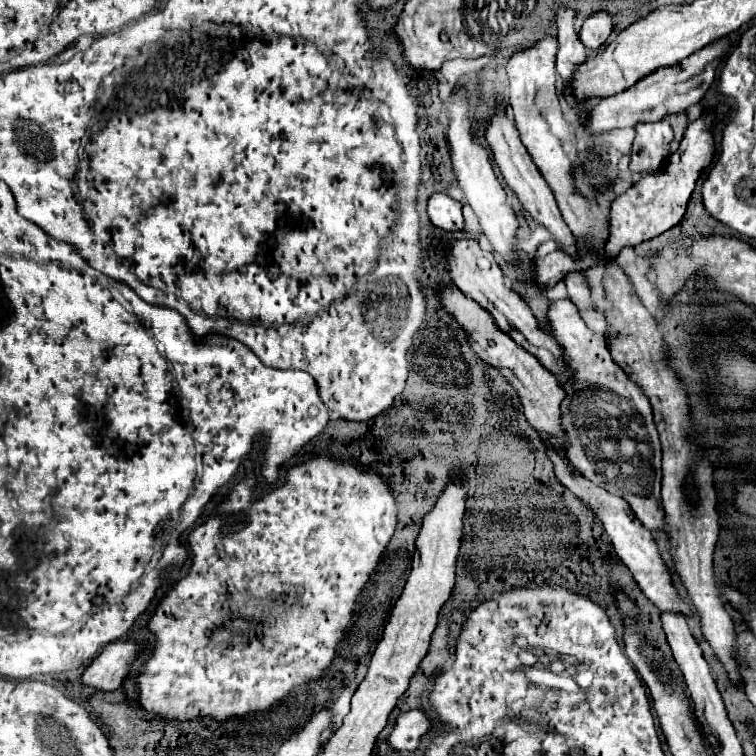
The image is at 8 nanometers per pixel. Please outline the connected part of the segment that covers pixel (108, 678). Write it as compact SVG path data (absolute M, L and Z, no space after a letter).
M118 641L104 647L104 651L86 667L80 677L82 685L100 689L100 691L114 691L122 685L130 661L142 651L140 645L132 641Z

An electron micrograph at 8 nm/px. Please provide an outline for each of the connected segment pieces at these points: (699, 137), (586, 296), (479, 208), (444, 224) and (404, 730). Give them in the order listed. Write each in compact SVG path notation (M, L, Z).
M704 115L702 119L690 123L678 151L672 153L670 159L666 159L666 165L662 169L664 173L644 175L636 187L628 189L624 195L620 195L612 203L610 239L606 243L606 257L616 257L624 245L642 243L678 225L678 221L682 219L686 211L686 203L694 191L694 183L700 171L710 163L714 155L714 141L712 141L710 125L712 125L710 115Z
M566 273L562 281L566 283L568 297L572 299L572 303L578 309L594 309L594 303L590 299L590 287L588 287L584 275L580 275L580 273Z
M464 91L454 93L450 97L448 117L450 117L450 127L448 127L446 135L448 135L450 149L452 149L452 165L454 165L458 183L466 191L466 199L468 199L470 207L474 209L476 217L480 219L480 225L482 225L484 235L488 237L490 245L502 255L504 261L518 263L518 259L512 257L512 253L510 253L510 249L512 249L512 235L518 229L518 221L516 221L516 215L514 215L512 207L508 205L508 199L506 199L506 193L504 193L502 185L498 183L498 179L496 179L496 175L492 171L488 151L482 145L474 143L474 139L472 139L470 119L468 119L468 103L466 103Z
M444 193L430 195L426 213L428 213L432 225L438 229L444 229L444 231L460 231L464 225L462 205Z
M404 711L396 717L396 723L386 739L386 743L402 753L402 751L412 751L418 747L420 737L430 729L430 721L426 719L424 713L420 711Z

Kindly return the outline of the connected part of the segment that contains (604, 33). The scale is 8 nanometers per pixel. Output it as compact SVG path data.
M598 11L598 13L590 15L584 21L584 25L580 29L580 39L584 41L584 45L588 49L594 49L596 51L596 49L600 49L606 43L606 39L612 33L612 29L614 29L612 15L606 13L606 11Z

